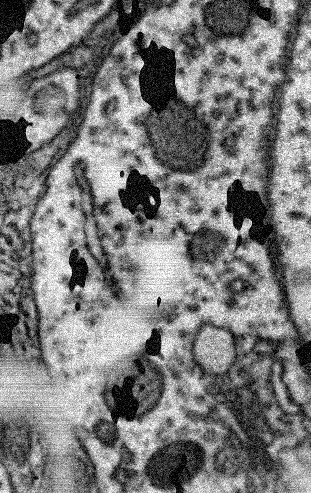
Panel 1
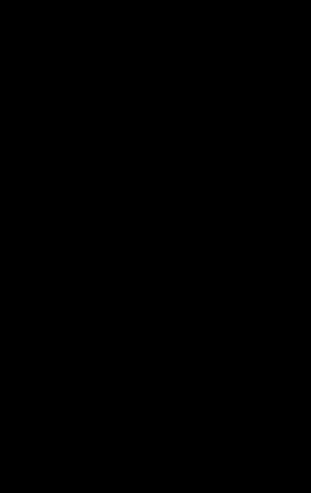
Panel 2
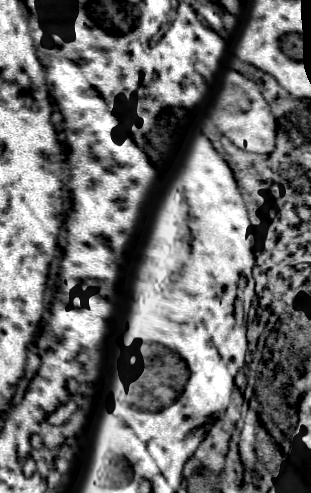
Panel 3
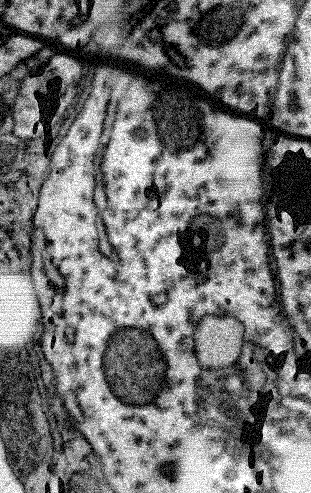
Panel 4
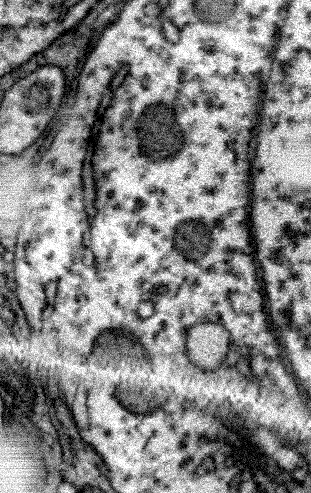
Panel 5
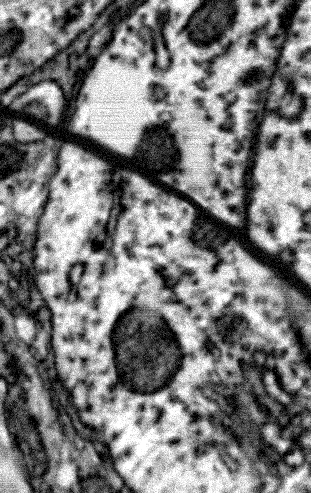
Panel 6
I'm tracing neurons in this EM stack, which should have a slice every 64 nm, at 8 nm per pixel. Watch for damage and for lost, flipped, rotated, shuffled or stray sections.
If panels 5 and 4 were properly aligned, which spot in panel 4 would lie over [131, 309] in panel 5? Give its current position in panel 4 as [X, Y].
[146, 299]

